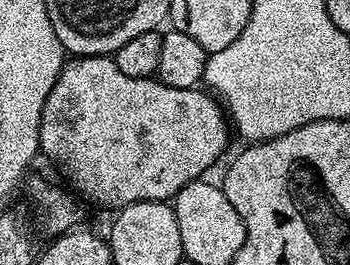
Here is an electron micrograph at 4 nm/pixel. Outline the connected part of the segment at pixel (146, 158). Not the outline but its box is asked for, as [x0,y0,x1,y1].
[38,56,232,210]

